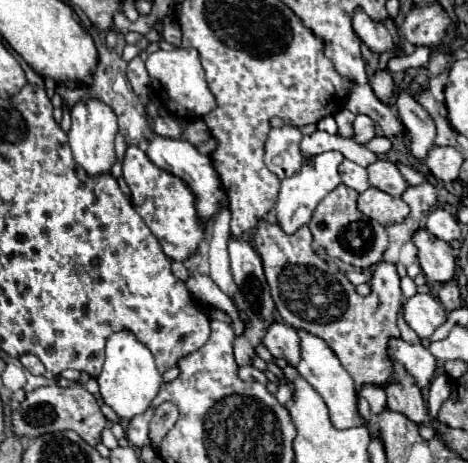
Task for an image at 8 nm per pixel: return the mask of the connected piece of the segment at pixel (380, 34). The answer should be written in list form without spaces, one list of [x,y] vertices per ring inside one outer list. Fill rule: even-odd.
[[[356,9],[354,11],[352,27],[354,27],[354,33],[370,47],[370,51],[386,53],[386,51],[392,51],[394,49],[392,35],[384,27],[384,23],[370,19],[362,9]]]

